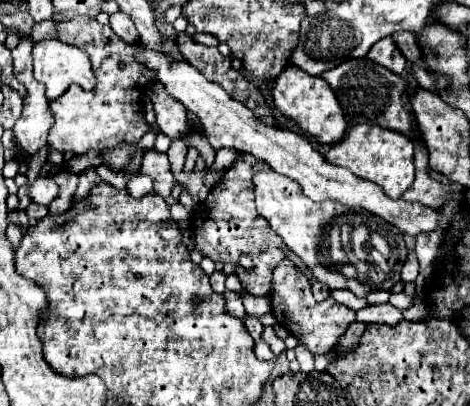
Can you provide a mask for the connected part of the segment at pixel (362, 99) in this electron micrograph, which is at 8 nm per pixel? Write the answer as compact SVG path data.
M343 61L337 67L325 71L321 75L333 89L333 93L339 99L341 109L345 111L345 119L349 125L357 123L369 123L369 125L379 125L385 129L399 131L403 135L413 135L413 113L403 101L407 97L407 79L401 75L391 73L389 69L369 61Z

